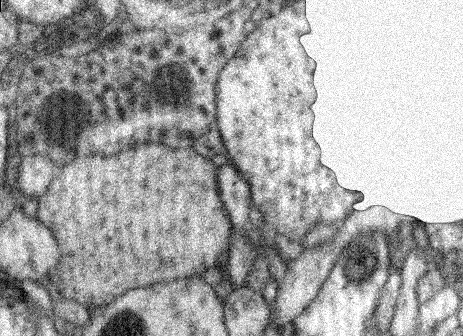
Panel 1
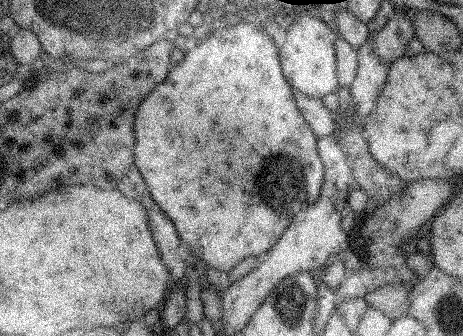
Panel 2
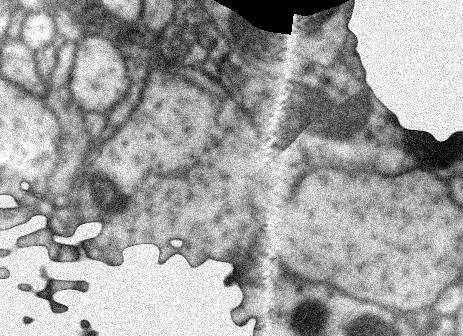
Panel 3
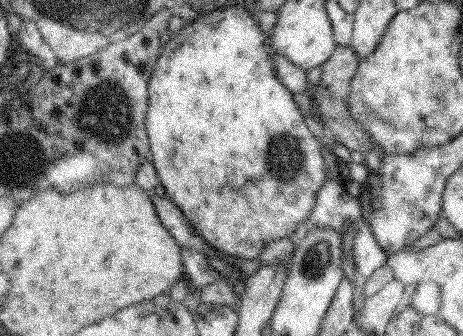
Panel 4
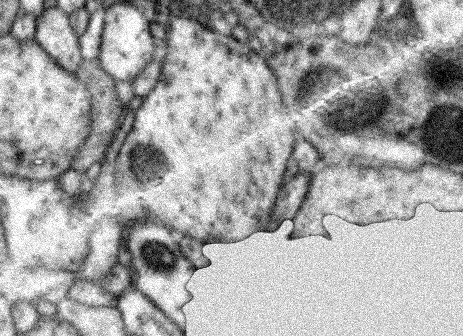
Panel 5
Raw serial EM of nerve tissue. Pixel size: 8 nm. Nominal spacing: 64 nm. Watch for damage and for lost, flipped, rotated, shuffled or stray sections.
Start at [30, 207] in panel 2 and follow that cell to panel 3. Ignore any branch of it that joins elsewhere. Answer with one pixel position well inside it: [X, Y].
[390, 240]

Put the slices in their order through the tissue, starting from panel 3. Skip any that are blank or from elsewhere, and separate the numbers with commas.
3, 5, 4, 1, 2

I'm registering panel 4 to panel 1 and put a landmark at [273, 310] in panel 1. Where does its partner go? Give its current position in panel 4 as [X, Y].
[243, 316]

